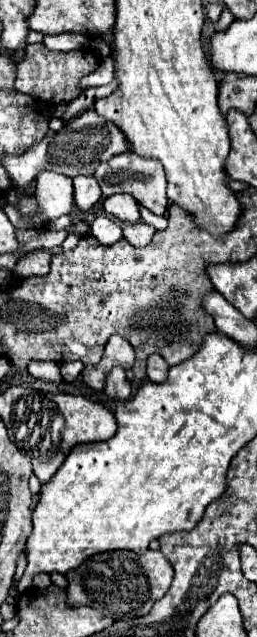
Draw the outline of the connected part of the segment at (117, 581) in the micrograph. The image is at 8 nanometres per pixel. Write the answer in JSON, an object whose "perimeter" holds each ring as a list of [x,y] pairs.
{"perimeter":[[[104,551],[88,557],[78,569],[66,573],[66,603],[70,607],[88,605],[114,619],[136,619],[146,615],[152,605],[168,591],[174,567],[166,559],[162,551],[146,551],[144,555],[136,555],[134,551]]]}

